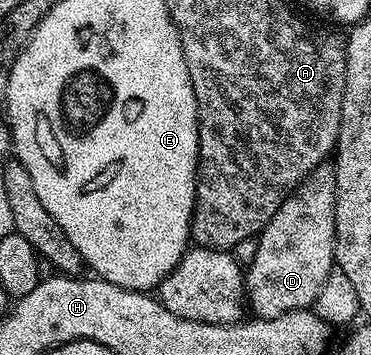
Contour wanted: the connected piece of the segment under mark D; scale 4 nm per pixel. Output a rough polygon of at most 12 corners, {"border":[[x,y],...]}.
{"border":[[316,166],[257,237],[245,303],[310,308],[335,271],[336,174]]}

